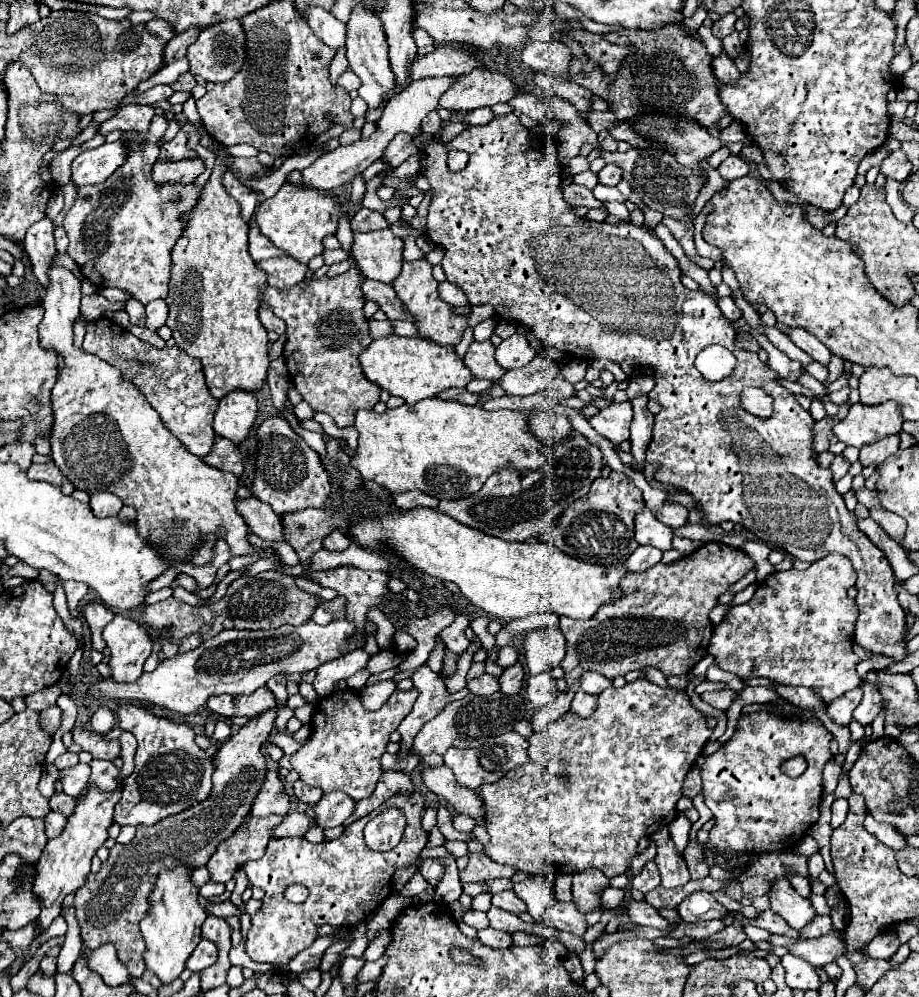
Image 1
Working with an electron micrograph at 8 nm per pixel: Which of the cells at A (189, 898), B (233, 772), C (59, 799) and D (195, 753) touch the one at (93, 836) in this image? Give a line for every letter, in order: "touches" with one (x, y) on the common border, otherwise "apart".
A: apart
B: touches (83, 882)
C: touches (74, 808)
D: touches (118, 801)

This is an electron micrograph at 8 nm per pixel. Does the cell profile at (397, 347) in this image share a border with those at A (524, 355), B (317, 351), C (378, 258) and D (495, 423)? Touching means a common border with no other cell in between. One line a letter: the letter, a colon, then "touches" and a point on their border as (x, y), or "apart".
A: apart
B: touches (362, 368)
C: apart
D: touches (421, 400)

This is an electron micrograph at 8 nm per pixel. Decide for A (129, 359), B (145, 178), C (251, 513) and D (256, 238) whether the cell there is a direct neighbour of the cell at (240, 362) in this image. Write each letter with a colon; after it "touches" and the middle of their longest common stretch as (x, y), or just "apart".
A: touches (202, 370)
B: touches (178, 239)
C: apart
D: touches (247, 246)

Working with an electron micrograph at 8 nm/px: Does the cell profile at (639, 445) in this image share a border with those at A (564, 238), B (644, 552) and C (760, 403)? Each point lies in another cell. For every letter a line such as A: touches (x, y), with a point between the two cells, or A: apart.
A: touches (650, 439)
B: apart
C: apart

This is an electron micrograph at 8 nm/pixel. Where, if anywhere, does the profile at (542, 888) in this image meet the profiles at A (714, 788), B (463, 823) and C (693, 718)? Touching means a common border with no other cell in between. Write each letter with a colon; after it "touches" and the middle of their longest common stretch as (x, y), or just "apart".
A: apart
B: apart
C: touches (541, 874)

